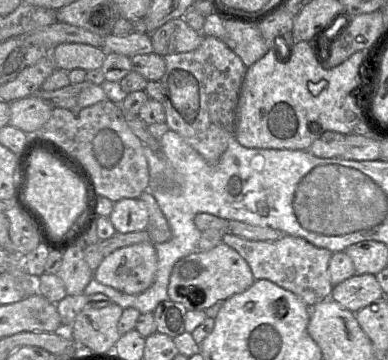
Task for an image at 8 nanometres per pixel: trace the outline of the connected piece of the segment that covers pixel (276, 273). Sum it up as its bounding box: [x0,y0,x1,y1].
[222,232,334,306]

